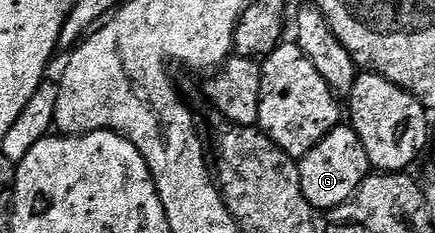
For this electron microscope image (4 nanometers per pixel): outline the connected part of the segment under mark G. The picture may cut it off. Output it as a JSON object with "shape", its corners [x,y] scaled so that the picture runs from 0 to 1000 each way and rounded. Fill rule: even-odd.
{"shape":[[[802,536],[766,545],[710,657],[692,670],[685,721],[699,845],[731,914],[756,914],[798,871],[855,734],[846,657],[837,657],[837,605]]]}

